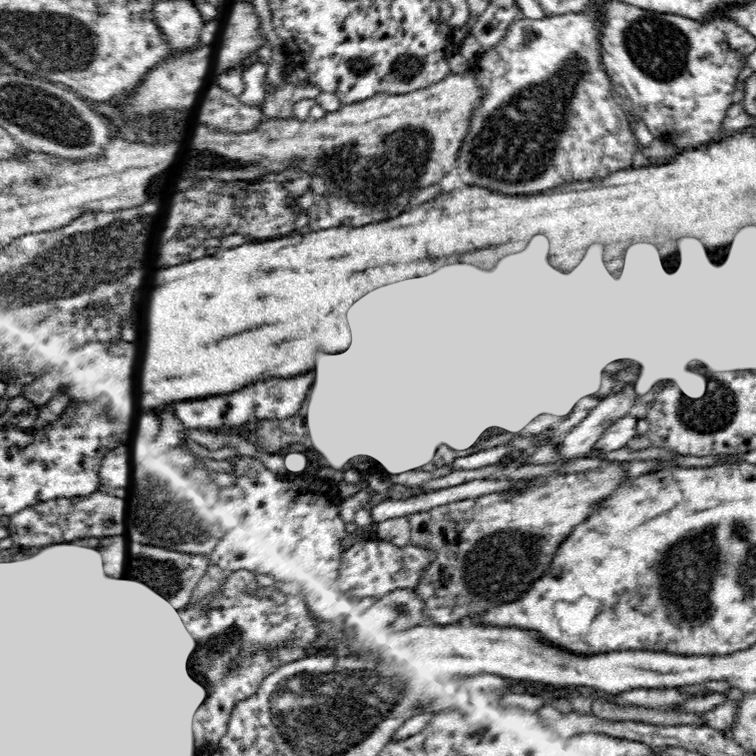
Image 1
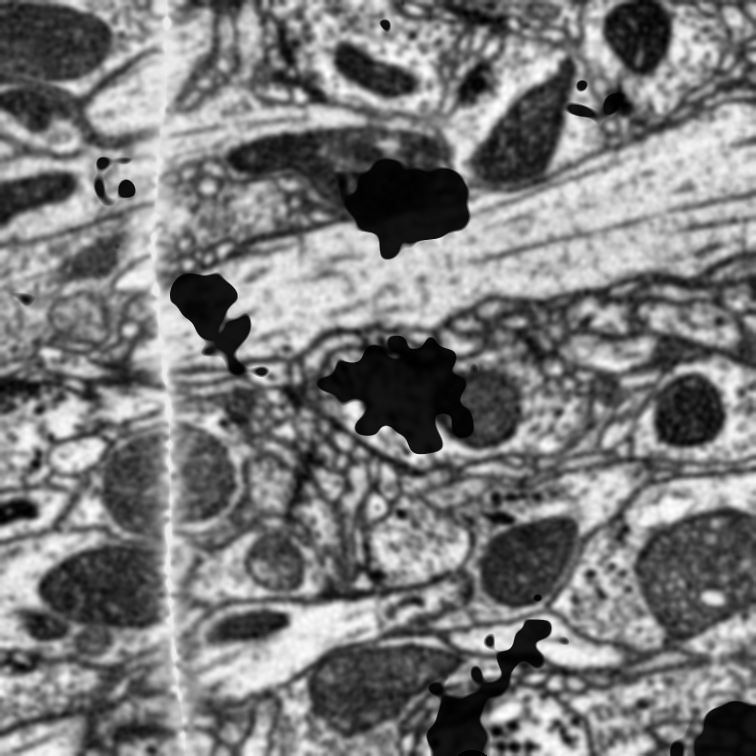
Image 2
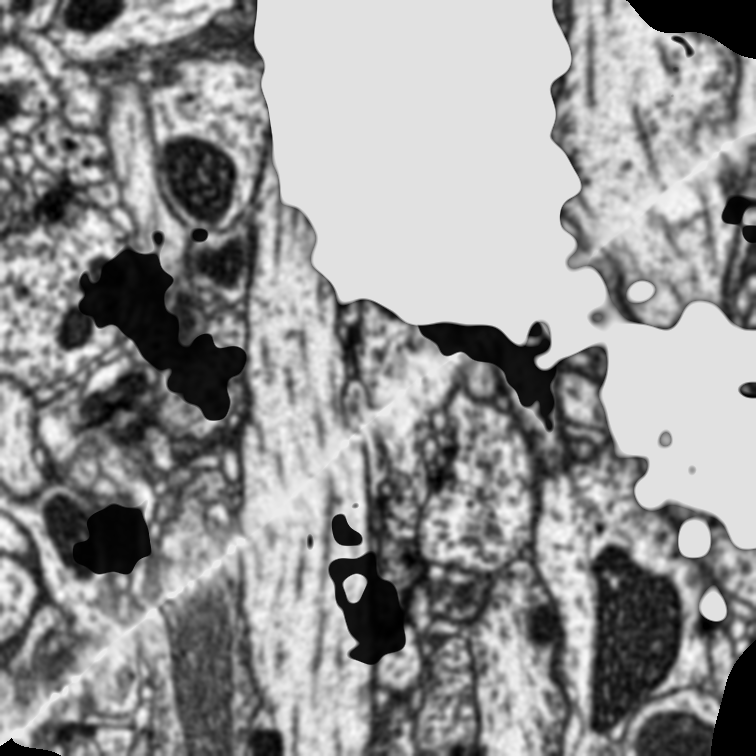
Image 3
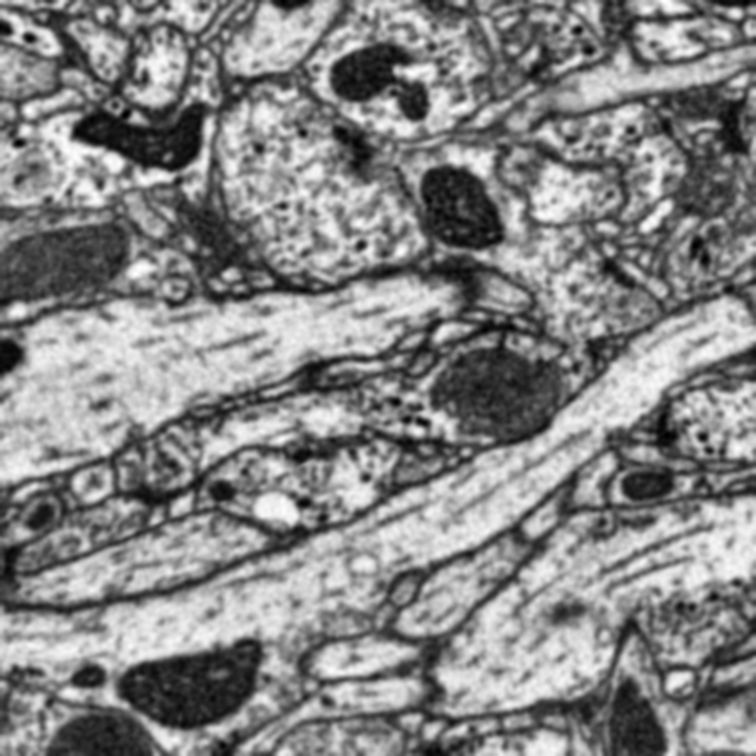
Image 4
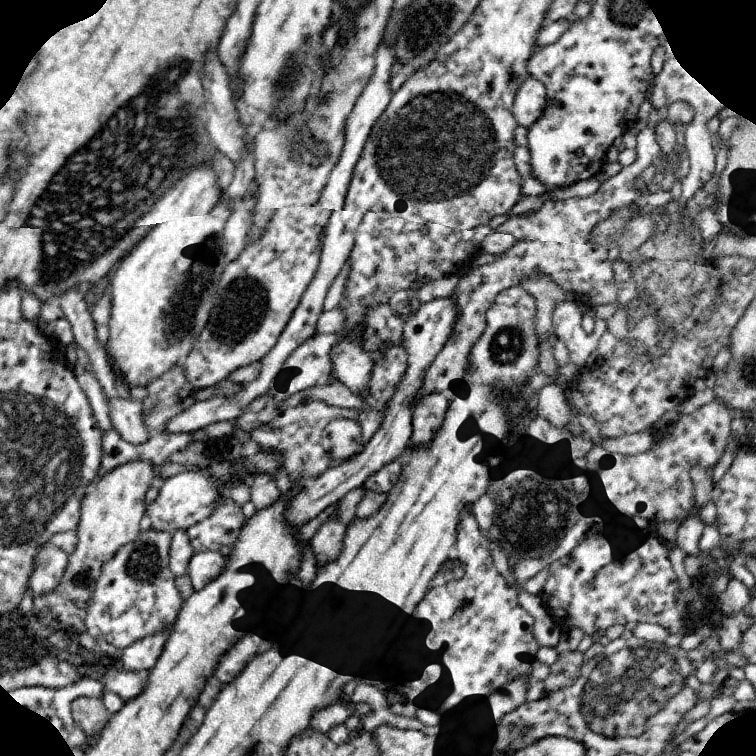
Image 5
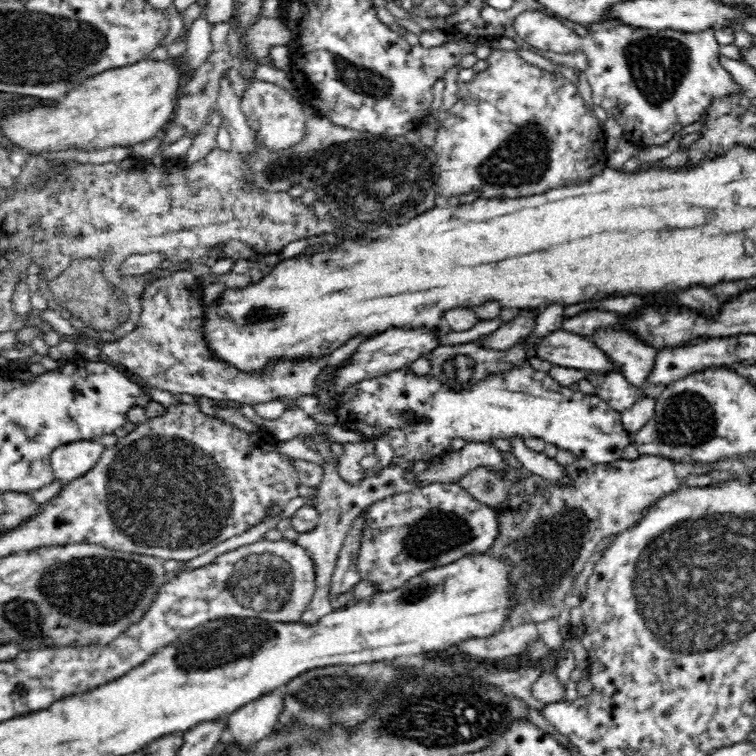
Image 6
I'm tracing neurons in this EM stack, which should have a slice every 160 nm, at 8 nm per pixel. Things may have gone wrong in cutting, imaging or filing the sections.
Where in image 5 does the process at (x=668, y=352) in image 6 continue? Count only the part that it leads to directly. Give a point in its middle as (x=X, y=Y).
(x=141, y=655)

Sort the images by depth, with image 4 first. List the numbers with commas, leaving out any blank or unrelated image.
4, 3, 1, 2, 6, 5

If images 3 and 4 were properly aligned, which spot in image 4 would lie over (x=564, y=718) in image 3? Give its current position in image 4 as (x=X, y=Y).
(x=78, y=642)

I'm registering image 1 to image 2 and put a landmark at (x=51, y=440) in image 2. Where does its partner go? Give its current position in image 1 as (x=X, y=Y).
(x=97, y=451)

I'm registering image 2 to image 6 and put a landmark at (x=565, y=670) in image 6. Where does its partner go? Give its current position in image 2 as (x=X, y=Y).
(x=565, y=650)

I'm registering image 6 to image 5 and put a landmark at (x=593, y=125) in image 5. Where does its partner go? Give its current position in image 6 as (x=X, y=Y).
(x=40, y=397)

